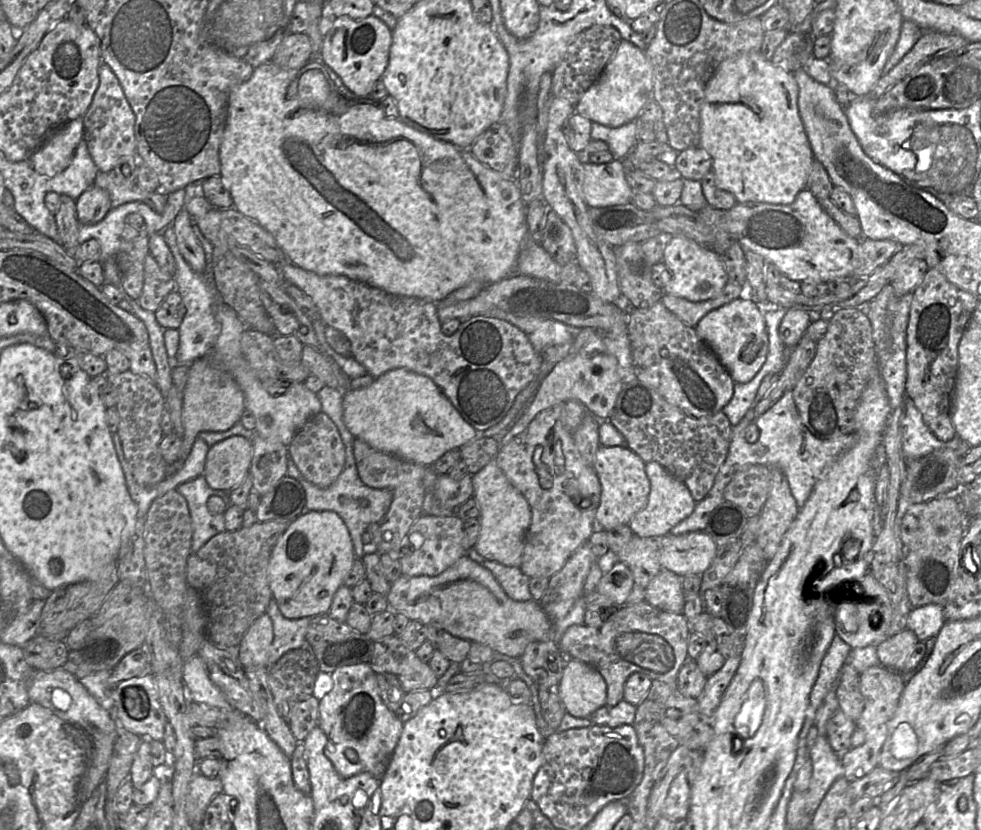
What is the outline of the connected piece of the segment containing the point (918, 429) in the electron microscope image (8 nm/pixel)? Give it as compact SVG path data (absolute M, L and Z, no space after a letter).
M907 398L903 404L900 427L902 452L906 459L917 459L944 448L956 450L961 441L957 436L946 442L939 440L926 426L913 402Z

